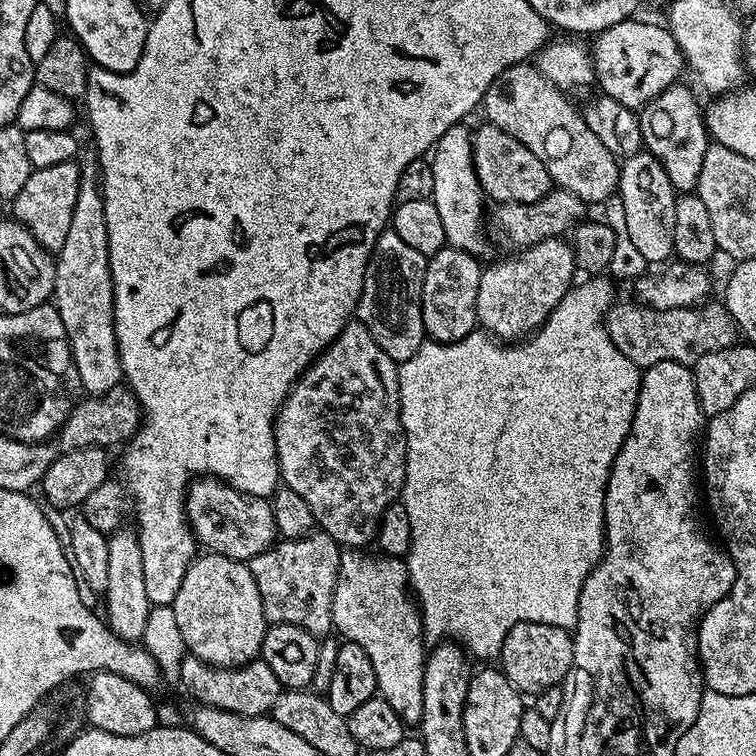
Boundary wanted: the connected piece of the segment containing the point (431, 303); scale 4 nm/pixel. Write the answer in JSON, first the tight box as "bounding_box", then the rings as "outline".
{"bounding_box":[422,246,482,344],"outline":[[[446,246],[438,254],[427,257],[422,284],[422,322],[433,341],[450,344],[477,331],[476,303],[482,264],[473,253],[463,248]]]}

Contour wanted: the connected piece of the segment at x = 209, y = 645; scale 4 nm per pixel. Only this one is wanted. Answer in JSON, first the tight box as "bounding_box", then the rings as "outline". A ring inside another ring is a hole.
{"bounding_box":[171,550,266,668],"outline":[[[211,550],[203,554],[189,564],[171,605],[185,649],[200,660],[219,664],[221,668],[247,664],[260,656],[266,631],[258,582],[254,582],[252,569],[245,561]]]}

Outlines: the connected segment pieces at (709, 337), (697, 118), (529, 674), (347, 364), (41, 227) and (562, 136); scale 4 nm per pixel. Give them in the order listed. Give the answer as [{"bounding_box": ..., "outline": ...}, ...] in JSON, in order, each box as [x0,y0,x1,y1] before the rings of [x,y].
[{"bounding_box":[638,304,738,369],"outline":[[[717,304],[710,308],[675,308],[665,312],[650,308],[650,314],[640,314],[638,318],[642,318],[648,326],[646,336],[650,336],[650,340],[646,340],[644,356],[638,358],[638,366],[645,369],[667,360],[692,366],[698,358],[702,358],[702,354],[710,354],[719,348],[731,348],[738,340],[736,321],[727,307]]]},{"bounding_box":[638,83,710,194],"outline":[[[672,83],[638,112],[643,147],[664,167],[672,187],[680,194],[695,189],[710,143],[706,116],[700,113],[695,94],[682,83]]]},{"bounding_box":[499,622,574,694],"outline":[[[538,622],[516,624],[510,630],[510,634],[506,634],[504,644],[500,647],[499,671],[503,672],[505,678],[521,694],[527,694],[527,692],[539,694],[548,688],[563,685],[572,671],[572,659],[574,658],[572,642],[573,637],[567,628]]]},{"bounding_box":[272,318,406,546],"outline":[[[353,318],[344,325],[344,329],[333,338],[331,344],[323,349],[297,376],[295,383],[288,389],[274,419],[272,437],[276,439],[276,462],[280,466],[280,479],[294,494],[302,494],[306,506],[310,506],[313,521],[341,546],[364,546],[368,540],[368,527],[375,525],[387,507],[398,500],[404,490],[404,467],[406,466],[406,442],[404,427],[400,421],[400,373],[397,361],[392,360],[378,346],[378,342],[366,330],[366,326]]]},{"bounding_box":[12,161,80,254],"outline":[[[75,161],[64,162],[50,167],[33,169],[30,184],[26,184],[26,196],[19,192],[12,202],[18,205],[13,217],[22,223],[45,251],[56,254],[62,248],[70,230],[74,202],[77,201],[80,185],[80,169]]]},{"bounding_box":[482,63,620,205],"outline":[[[531,63],[513,64],[502,75],[494,78],[494,82],[486,90],[482,101],[482,112],[485,112],[487,123],[506,130],[530,154],[534,154],[546,166],[548,175],[552,177],[556,188],[564,188],[573,192],[585,205],[600,204],[617,195],[620,183],[620,164],[610,150],[600,141],[600,137],[591,129],[589,121],[580,117],[575,108],[563,97],[561,89],[556,88],[546,81]]]}]

